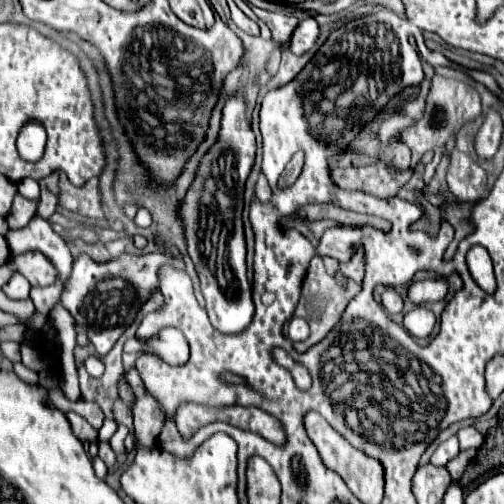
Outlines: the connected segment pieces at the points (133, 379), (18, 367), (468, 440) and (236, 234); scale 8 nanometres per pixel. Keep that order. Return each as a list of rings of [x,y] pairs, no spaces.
[[[136,369],[128,371],[126,379],[132,385],[134,395],[136,395],[136,401],[134,401],[134,407],[132,407],[136,441],[142,443],[144,447],[152,449],[156,445],[156,437],[159,436],[162,430],[164,415],[160,413],[158,401],[144,389],[144,383],[142,383]]]
[[[14,363],[14,373],[16,373],[22,381],[26,381],[26,383],[30,383],[30,385],[38,385],[38,373],[32,371],[32,369],[28,369],[28,367],[24,367],[22,363]]]
[[[464,427],[464,429],[460,429],[456,437],[458,437],[462,449],[472,449],[472,447],[478,449],[478,447],[482,445],[482,441],[484,441],[484,435],[480,435],[474,427]]]
[[[240,95],[226,99],[218,141],[202,159],[198,177],[194,179],[182,207],[188,255],[192,257],[202,283],[210,323],[220,333],[240,333],[252,323],[254,317],[252,285],[246,277],[246,237],[242,211],[246,179],[256,159],[256,139],[244,111],[246,105]]]

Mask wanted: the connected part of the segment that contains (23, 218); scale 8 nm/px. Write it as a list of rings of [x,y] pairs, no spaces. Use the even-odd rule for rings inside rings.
[[[16,193],[12,209],[8,213],[10,229],[24,229],[24,225],[28,225],[28,221],[34,217],[34,213],[36,213],[36,203],[28,201],[20,193]],[[14,221],[20,221],[20,223],[14,223]]]

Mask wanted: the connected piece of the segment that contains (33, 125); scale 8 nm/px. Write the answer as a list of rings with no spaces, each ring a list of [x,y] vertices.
[[[36,119],[26,121],[26,125],[18,133],[16,145],[18,145],[18,153],[22,159],[40,161],[40,157],[44,155],[44,145],[46,145],[44,125],[40,125],[40,121]]]

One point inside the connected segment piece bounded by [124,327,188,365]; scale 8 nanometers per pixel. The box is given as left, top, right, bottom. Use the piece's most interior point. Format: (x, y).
(170, 344)

